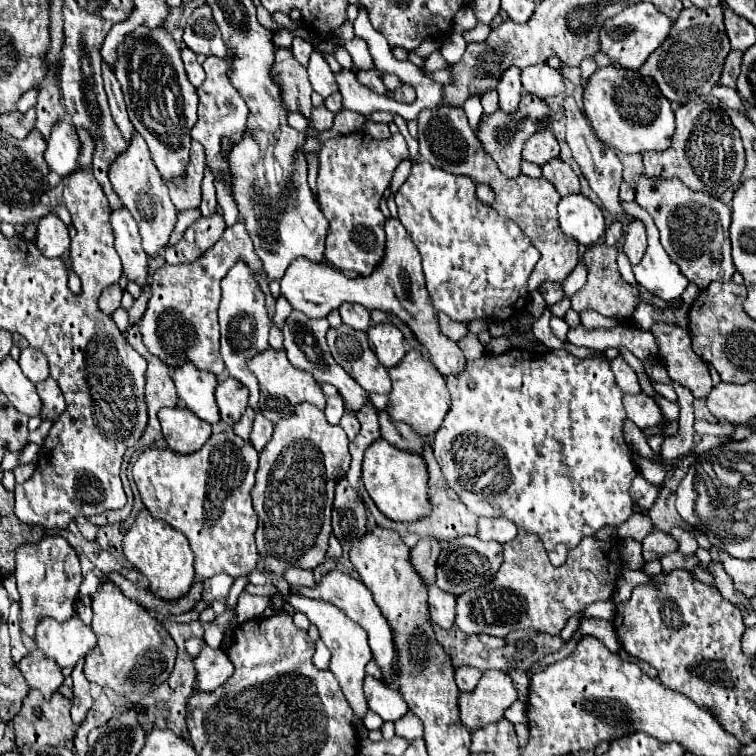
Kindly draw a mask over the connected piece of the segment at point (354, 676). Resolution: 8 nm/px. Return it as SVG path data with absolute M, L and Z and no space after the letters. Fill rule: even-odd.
M286 596L286 600L294 606L294 610L304 612L308 616L308 620L318 628L320 632L320 640L326 644L326 648L332 652L332 662L330 662L330 670L334 672L334 676L338 678L344 696L348 698L354 714L358 718L364 718L368 704L366 698L362 694L362 682L364 682L364 666L372 660L372 652L368 648L368 638L366 638L366 630L360 628L356 622L352 622L338 606L332 606L330 602L324 600L312 600L312 598L304 598L304 596Z

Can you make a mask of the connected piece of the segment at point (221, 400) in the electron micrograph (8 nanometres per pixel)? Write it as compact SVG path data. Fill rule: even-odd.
M226 378L216 386L216 402L220 408L220 418L226 424L236 424L248 406L248 388L234 378Z

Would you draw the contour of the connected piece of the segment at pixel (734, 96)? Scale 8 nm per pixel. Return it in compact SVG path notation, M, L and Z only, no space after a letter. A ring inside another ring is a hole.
M716 84L714 88L712 88L712 96L716 96L720 102L724 102L728 108L732 108L732 110L738 110L738 112L744 112L744 102L740 100L740 96L738 96L738 92L734 90L734 88L730 88L730 86L724 86L724 84Z

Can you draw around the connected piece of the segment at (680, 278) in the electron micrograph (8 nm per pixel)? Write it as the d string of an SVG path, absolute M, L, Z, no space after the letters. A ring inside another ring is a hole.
M636 201L622 202L622 208L646 226L648 250L642 262L632 266L638 284L666 302L680 298L688 286L688 280L684 278L684 274L680 274L678 266L664 252L653 218Z

